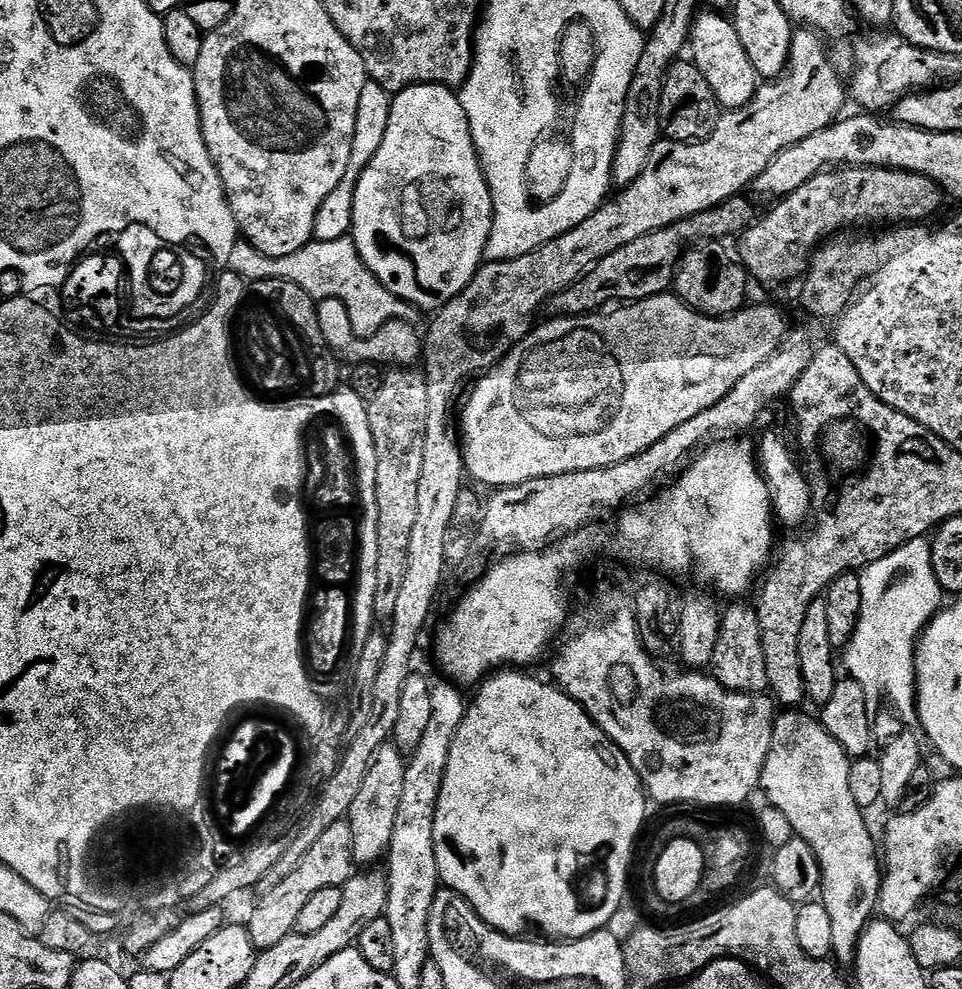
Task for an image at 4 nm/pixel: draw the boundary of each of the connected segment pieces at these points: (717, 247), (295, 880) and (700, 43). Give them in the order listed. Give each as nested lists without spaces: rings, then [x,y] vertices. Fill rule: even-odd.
[[[700,242],[691,250],[685,251],[674,277],[674,292],[688,307],[695,312],[701,312],[703,316],[715,316],[717,318],[727,318],[735,316],[737,312],[745,307],[744,299],[748,296],[748,284],[750,277],[748,269],[740,263],[735,255],[732,256],[724,249],[725,245],[720,242]]]
[[[347,819],[334,822],[334,826],[329,826],[325,832],[306,850],[306,858],[298,862],[298,867],[293,870],[274,890],[270,890],[265,896],[257,899],[257,904],[253,906],[252,913],[248,916],[246,927],[252,945],[257,950],[263,950],[270,946],[278,946],[282,938],[293,935],[296,932],[296,923],[302,915],[302,909],[312,895],[318,894],[318,890],[335,888],[342,886],[352,875],[354,875],[354,834],[350,834],[350,826]]]
[[[704,11],[697,15],[690,33],[690,56],[698,70],[706,76],[721,109],[731,110],[751,102],[758,87],[758,77],[750,58],[746,58],[746,50],[742,50],[742,38],[738,38],[735,23],[724,16]]]

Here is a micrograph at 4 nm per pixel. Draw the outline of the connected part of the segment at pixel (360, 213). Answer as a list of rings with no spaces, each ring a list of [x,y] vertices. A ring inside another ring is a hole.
[[[415,84],[393,95],[390,126],[386,126],[386,138],[382,142],[382,150],[374,154],[374,162],[366,166],[356,187],[354,214],[350,227],[352,227],[350,238],[356,244],[364,265],[376,275],[378,282],[382,282],[382,286],[386,286],[386,290],[390,290],[390,294],[414,305],[417,310],[424,311],[425,308],[428,314],[435,313],[445,304],[449,304],[458,294],[462,294],[462,290],[466,290],[466,286],[472,281],[476,271],[480,269],[480,265],[485,263],[484,251],[492,233],[492,195],[488,189],[488,179],[484,177],[484,168],[480,164],[476,147],[472,141],[466,110],[462,110],[460,97],[453,89],[446,88],[442,84]]]

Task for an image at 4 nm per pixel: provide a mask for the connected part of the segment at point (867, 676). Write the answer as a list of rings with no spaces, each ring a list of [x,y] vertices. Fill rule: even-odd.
[[[927,537],[912,539],[910,542],[892,551],[874,565],[877,572],[876,593],[872,596],[872,588],[865,586],[862,590],[862,610],[860,626],[852,636],[842,656],[842,668],[851,679],[856,680],[869,698],[885,696],[898,710],[904,720],[915,721],[918,716],[918,677],[916,674],[916,650],[919,639],[923,635],[929,621],[941,611],[944,602],[944,591],[934,574],[931,541]]]

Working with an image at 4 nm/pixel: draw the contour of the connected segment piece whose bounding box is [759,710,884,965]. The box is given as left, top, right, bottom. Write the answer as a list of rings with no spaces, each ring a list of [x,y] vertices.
[[[784,710],[777,715],[776,722],[772,725],[772,741],[760,775],[759,787],[762,792],[764,788],[768,795],[767,803],[786,814],[786,822],[790,822],[793,833],[806,841],[810,850],[814,850],[820,862],[822,903],[830,913],[830,930],[834,934],[832,956],[841,965],[851,965],[856,959],[860,937],[864,935],[864,929],[872,923],[874,913],[880,907],[880,892],[884,884],[882,856],[879,851],[876,853],[878,840],[872,837],[872,832],[860,813],[862,805],[854,802],[854,794],[850,794],[853,761],[842,750],[842,746],[838,746],[838,742],[830,738],[830,734],[815,715],[807,716],[800,711],[804,710]]]

